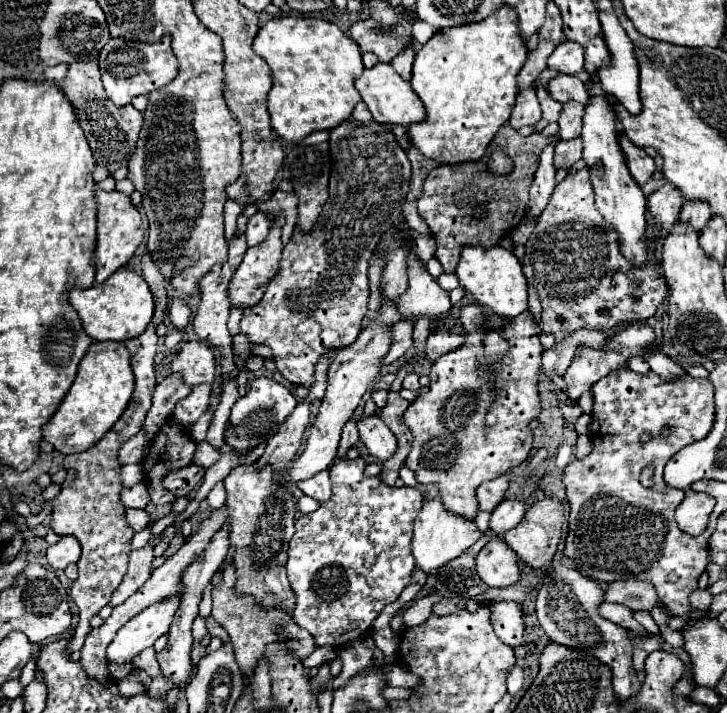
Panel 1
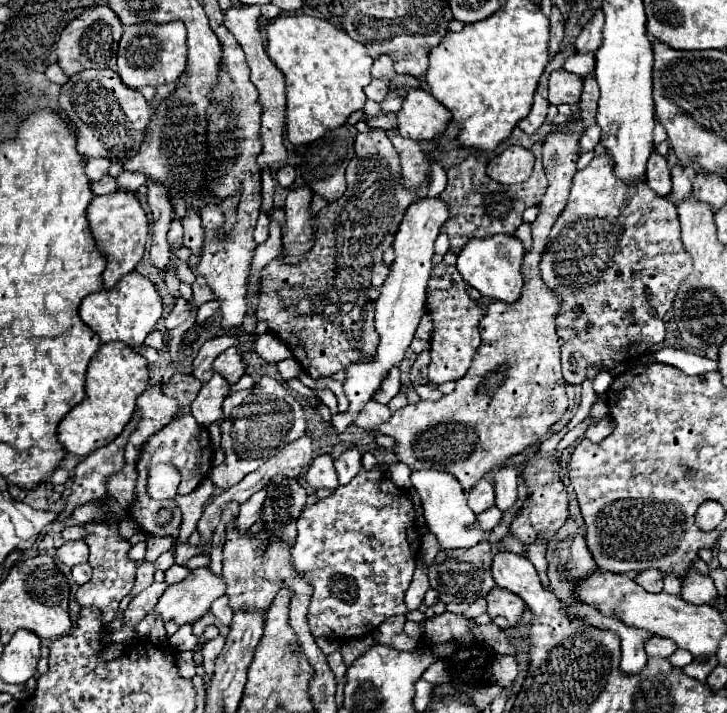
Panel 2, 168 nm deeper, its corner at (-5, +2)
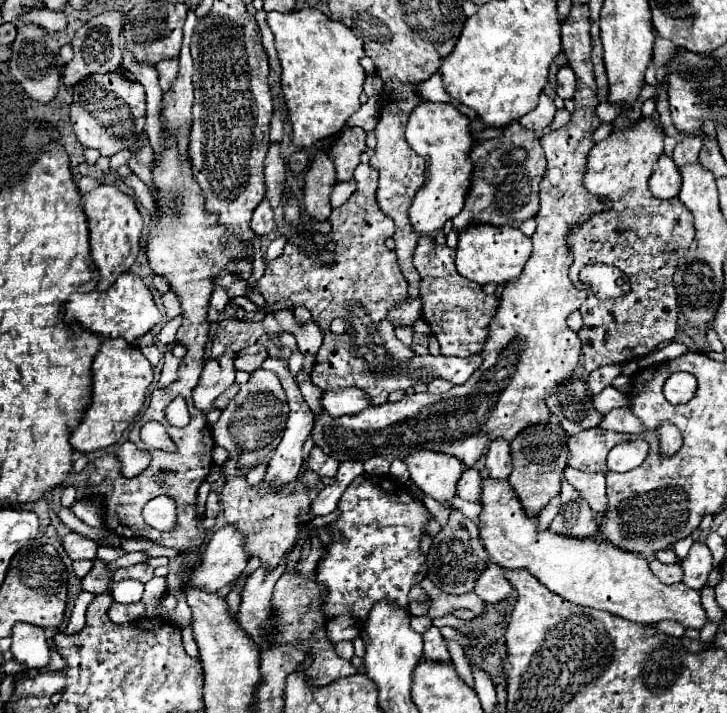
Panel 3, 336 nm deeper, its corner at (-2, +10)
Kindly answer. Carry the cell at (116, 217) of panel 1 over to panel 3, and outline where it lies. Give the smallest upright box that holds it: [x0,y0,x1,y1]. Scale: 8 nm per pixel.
[80,184,142,292]

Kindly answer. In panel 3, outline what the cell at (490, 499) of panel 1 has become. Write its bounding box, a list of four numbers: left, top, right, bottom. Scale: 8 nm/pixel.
[456,468,482,502]

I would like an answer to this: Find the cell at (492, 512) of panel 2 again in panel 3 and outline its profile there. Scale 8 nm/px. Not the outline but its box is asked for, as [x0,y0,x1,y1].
[450,498,480,520]

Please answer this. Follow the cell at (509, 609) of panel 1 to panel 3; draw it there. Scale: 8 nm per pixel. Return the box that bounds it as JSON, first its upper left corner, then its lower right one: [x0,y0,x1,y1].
[474,562,512,602]

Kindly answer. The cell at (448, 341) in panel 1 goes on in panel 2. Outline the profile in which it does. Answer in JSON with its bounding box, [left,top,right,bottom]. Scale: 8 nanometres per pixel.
[427,262,483,384]

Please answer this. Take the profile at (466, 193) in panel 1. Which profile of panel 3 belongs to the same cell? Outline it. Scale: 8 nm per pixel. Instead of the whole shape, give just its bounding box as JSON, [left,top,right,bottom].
[452,122,546,232]

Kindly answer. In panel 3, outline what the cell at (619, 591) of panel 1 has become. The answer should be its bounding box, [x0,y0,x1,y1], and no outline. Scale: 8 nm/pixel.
[650,560,684,584]

